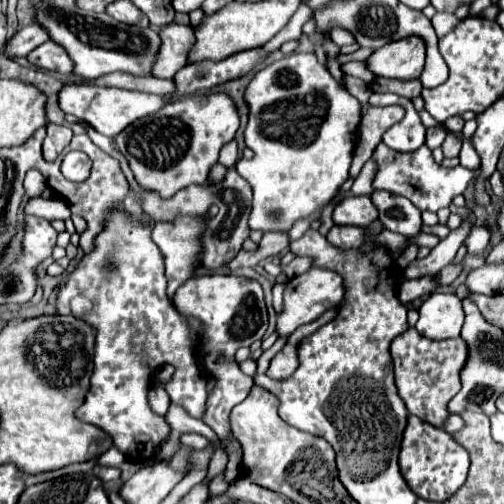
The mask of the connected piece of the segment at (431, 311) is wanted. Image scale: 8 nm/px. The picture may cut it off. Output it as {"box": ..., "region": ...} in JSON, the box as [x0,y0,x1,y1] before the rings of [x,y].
{"box":[415,292,465,340],"region":[[[433,292],[419,306],[419,320],[415,328],[419,330],[419,334],[431,340],[457,338],[463,326],[463,318],[465,314],[459,296]]]}

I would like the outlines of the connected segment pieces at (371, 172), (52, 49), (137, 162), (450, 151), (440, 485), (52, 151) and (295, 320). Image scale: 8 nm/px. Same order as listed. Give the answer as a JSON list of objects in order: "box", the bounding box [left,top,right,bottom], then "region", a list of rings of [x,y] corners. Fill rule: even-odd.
[{"box":[351,160,377,195],"region":[[[367,160],[361,174],[357,176],[357,180],[353,182],[351,186],[351,194],[371,195],[374,191],[373,178],[375,178],[375,172],[377,172],[377,162],[375,160]]]},{"box":[29,40,73,72],"region":[[[47,40],[45,44],[37,46],[33,52],[29,52],[29,62],[39,66],[39,68],[45,68],[45,70],[55,70],[55,72],[73,72],[73,62],[67,54],[67,50],[63,50],[63,46],[59,46],[57,42],[51,42]]]},{"box":[115,92,239,198],"region":[[[215,92],[169,102],[155,114],[127,126],[127,130],[115,138],[115,144],[127,158],[139,186],[159,192],[163,198],[171,198],[189,184],[207,182],[211,166],[219,160],[221,146],[235,138],[237,128],[239,116],[233,100],[223,92]]]},{"box":[443,134,461,158],"region":[[[447,134],[445,142],[443,142],[443,154],[445,158],[455,158],[459,156],[459,150],[461,150],[461,140],[456,138],[453,134]]]},{"box":[399,416,469,502],"region":[[[409,416],[403,442],[401,442],[399,466],[401,466],[403,478],[419,498],[445,502],[467,480],[469,452],[443,428],[435,428],[429,422],[423,422],[421,418]]]},{"box":[43,124,73,162],"region":[[[47,124],[47,136],[43,140],[43,158],[47,162],[53,162],[65,150],[65,146],[71,142],[71,136],[73,136],[73,132],[69,126]]]},{"box":[275,268,345,338],"region":[[[311,268],[301,276],[295,276],[289,280],[289,284],[285,286],[285,294],[283,294],[283,312],[277,314],[277,326],[275,332],[279,334],[279,338],[285,338],[289,334],[293,334],[299,326],[309,324],[313,320],[317,320],[323,312],[337,308],[337,304],[343,300],[345,294],[345,286],[343,280],[337,272],[331,270],[321,270],[321,268]]]}]

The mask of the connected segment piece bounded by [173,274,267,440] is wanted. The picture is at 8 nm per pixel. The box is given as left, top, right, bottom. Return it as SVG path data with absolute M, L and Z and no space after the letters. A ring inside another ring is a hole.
M205 274L205 276L193 276L189 278L183 286L179 286L179 290L175 292L173 298L175 308L189 318L199 318L199 322L203 322L203 342L199 342L199 346L195 346L195 356L203 368L203 376L209 376L211 380L215 380L213 390L207 396L207 404L205 404L205 414L203 414L203 422L215 430L215 434L219 434L219 438L223 440L229 434L229 412L235 404L243 402L253 386L253 378L245 376L239 368L239 364L233 360L235 352L241 346L251 346L255 340L261 340L265 330L267 330L267 310L265 310L265 300L263 300L263 290L261 284L249 278L237 278L237 276L225 276L225 274Z

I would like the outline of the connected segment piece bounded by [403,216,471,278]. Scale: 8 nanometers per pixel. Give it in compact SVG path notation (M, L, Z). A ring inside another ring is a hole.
M471 216L463 220L463 224L453 230L445 240L441 240L425 258L415 258L405 270L405 278L419 278L419 276L431 276L435 272L439 272L443 266L451 264L451 260L455 258L455 252L459 250L461 242L465 240L467 232L471 228Z

